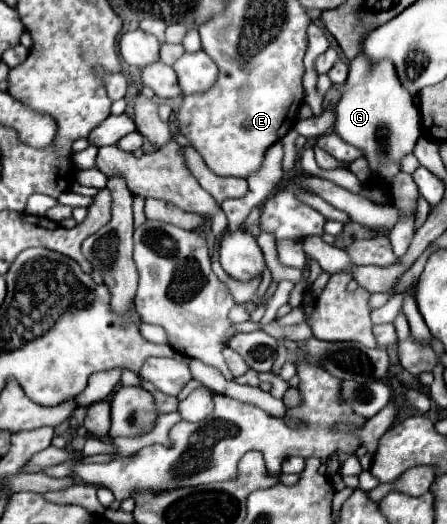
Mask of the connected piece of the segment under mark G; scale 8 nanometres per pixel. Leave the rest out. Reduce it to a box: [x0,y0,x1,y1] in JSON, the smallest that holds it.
[335,46,421,182]

